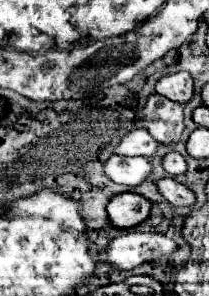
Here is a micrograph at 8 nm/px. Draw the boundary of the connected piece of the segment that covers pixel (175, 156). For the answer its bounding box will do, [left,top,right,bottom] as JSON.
[163,151,187,175]

